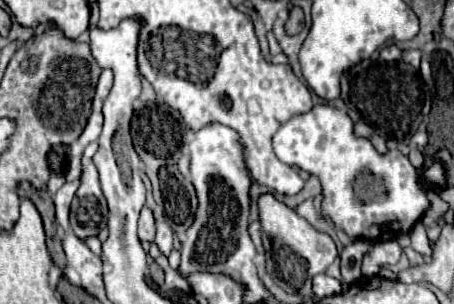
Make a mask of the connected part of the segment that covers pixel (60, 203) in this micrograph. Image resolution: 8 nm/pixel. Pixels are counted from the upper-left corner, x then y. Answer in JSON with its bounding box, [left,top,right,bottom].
[55,179,81,231]

